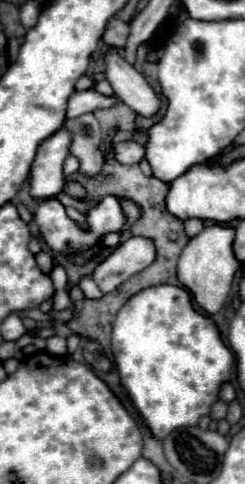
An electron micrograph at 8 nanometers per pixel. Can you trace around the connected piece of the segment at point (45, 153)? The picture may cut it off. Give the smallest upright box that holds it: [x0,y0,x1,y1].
[30,128,70,200]

